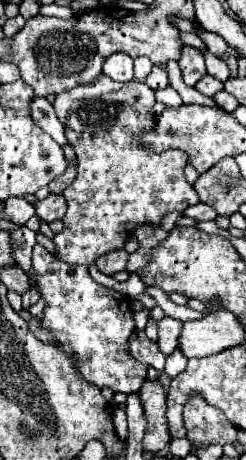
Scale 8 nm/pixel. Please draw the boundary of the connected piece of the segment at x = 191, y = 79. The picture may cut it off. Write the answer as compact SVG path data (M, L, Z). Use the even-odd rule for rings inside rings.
M184 45L180 49L180 59L178 65L182 69L182 77L186 85L196 85L196 81L200 81L200 77L206 75L206 65L204 65L204 57L196 47Z

